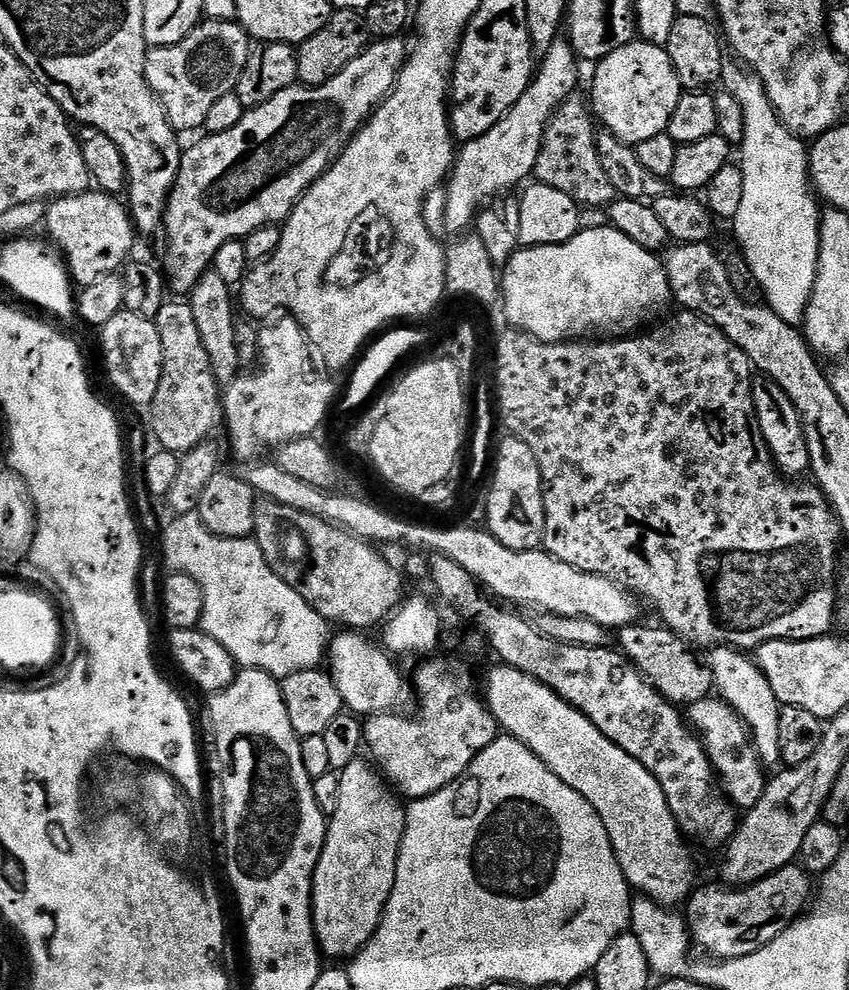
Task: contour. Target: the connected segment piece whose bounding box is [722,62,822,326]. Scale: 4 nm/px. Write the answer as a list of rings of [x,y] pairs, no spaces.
[[[725,63],[722,77],[723,91],[738,98],[746,122],[744,142],[738,148],[738,156],[740,152],[738,166],[742,170],[744,179],[742,206],[738,206],[738,214],[736,219],[731,221],[730,228],[736,231],[736,240],[740,243],[741,250],[744,251],[744,258],[748,262],[753,278],[760,283],[760,288],[764,291],[765,298],[763,299],[767,307],[776,312],[778,318],[782,318],[787,324],[800,326],[804,323],[810,294],[814,290],[816,281],[818,254],[820,253],[820,217],[822,215],[822,208],[819,208],[821,205],[814,195],[814,185],[810,179],[809,149],[805,141],[795,136],[782,123],[779,114],[776,113],[776,108],[768,100],[768,91],[764,89],[764,83],[760,81],[759,76],[748,70],[740,72],[741,65],[736,64]]]

